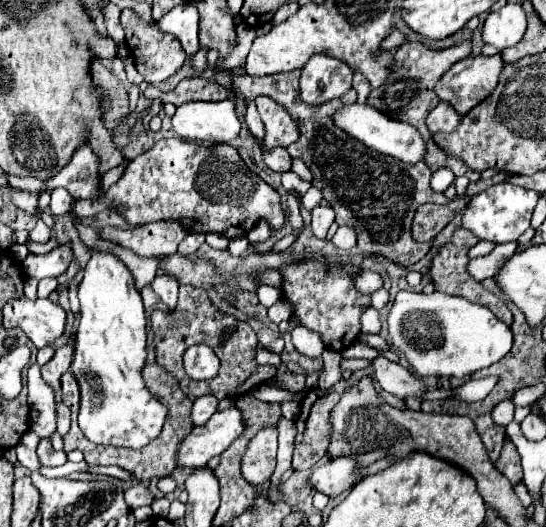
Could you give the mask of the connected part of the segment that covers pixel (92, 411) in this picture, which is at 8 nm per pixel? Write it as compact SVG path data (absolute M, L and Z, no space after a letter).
M94 251L84 269L84 279L78 287L80 297L80 325L76 331L76 351L72 361L72 375L80 385L80 413L78 425L88 441L96 445L114 445L140 449L156 439L166 421L166 405L160 403L146 387L142 369L146 365L146 315L140 293L134 289L134 279L128 267L112 253Z

